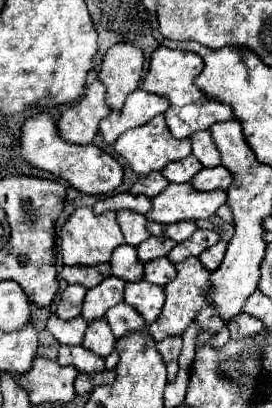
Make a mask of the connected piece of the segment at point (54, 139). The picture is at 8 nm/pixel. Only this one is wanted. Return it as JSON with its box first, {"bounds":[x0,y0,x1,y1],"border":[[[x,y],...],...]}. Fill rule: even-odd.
{"bounds":[21,112,123,194],"border":[[[45,112],[37,114],[35,118],[31,116],[29,120],[25,120],[23,130],[21,130],[21,150],[23,150],[23,158],[33,168],[51,172],[53,176],[67,180],[75,190],[79,190],[83,194],[113,192],[123,182],[123,168],[113,156],[109,156],[107,152],[103,152],[101,148],[97,148],[93,144],[73,146],[73,144],[61,140],[53,118]]]}

